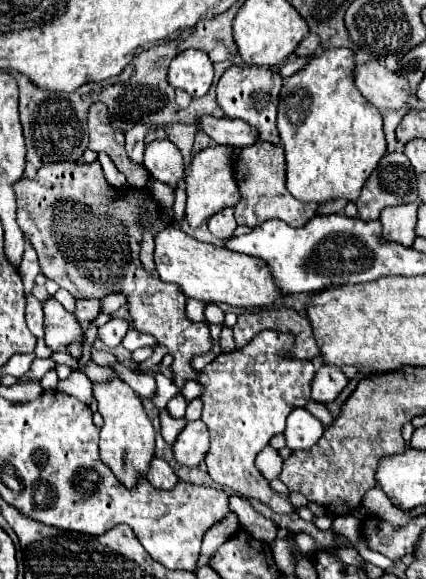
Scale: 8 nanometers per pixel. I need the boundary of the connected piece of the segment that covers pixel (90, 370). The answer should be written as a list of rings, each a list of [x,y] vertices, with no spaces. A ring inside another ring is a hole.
[[[92,360],[90,365],[86,365],[82,370],[93,383],[107,382],[110,378],[119,376],[113,369],[101,367]]]

